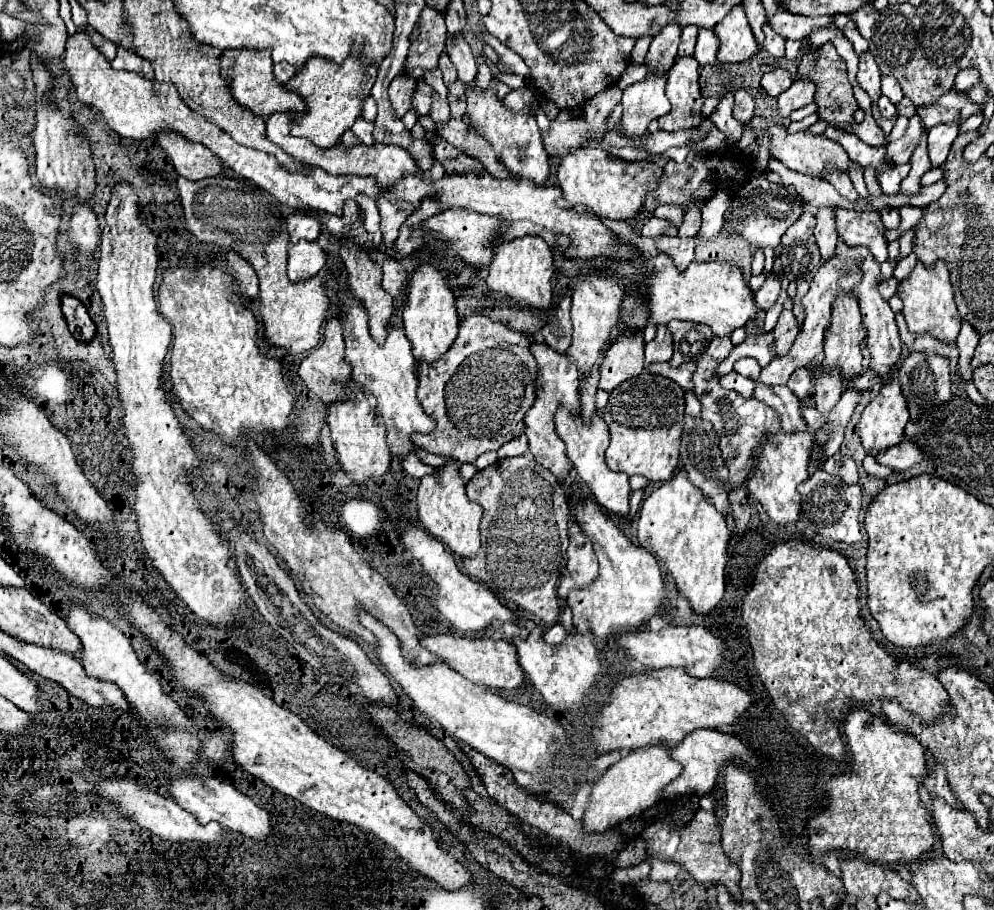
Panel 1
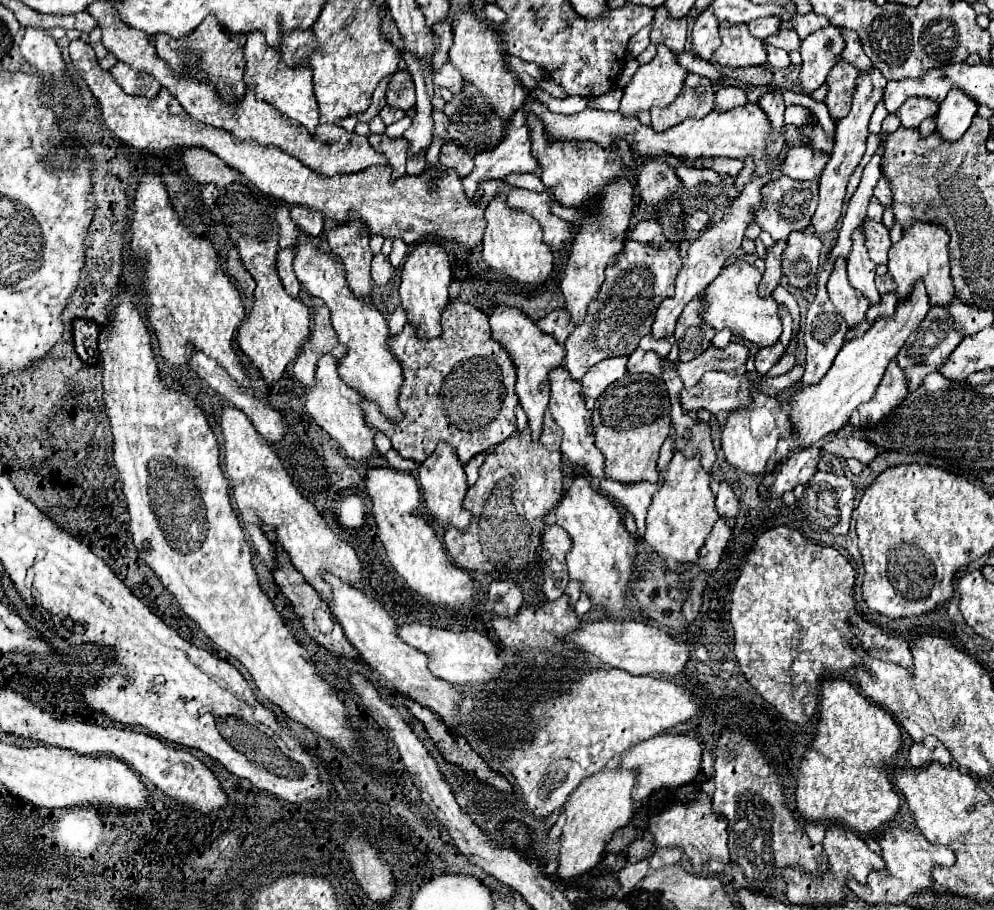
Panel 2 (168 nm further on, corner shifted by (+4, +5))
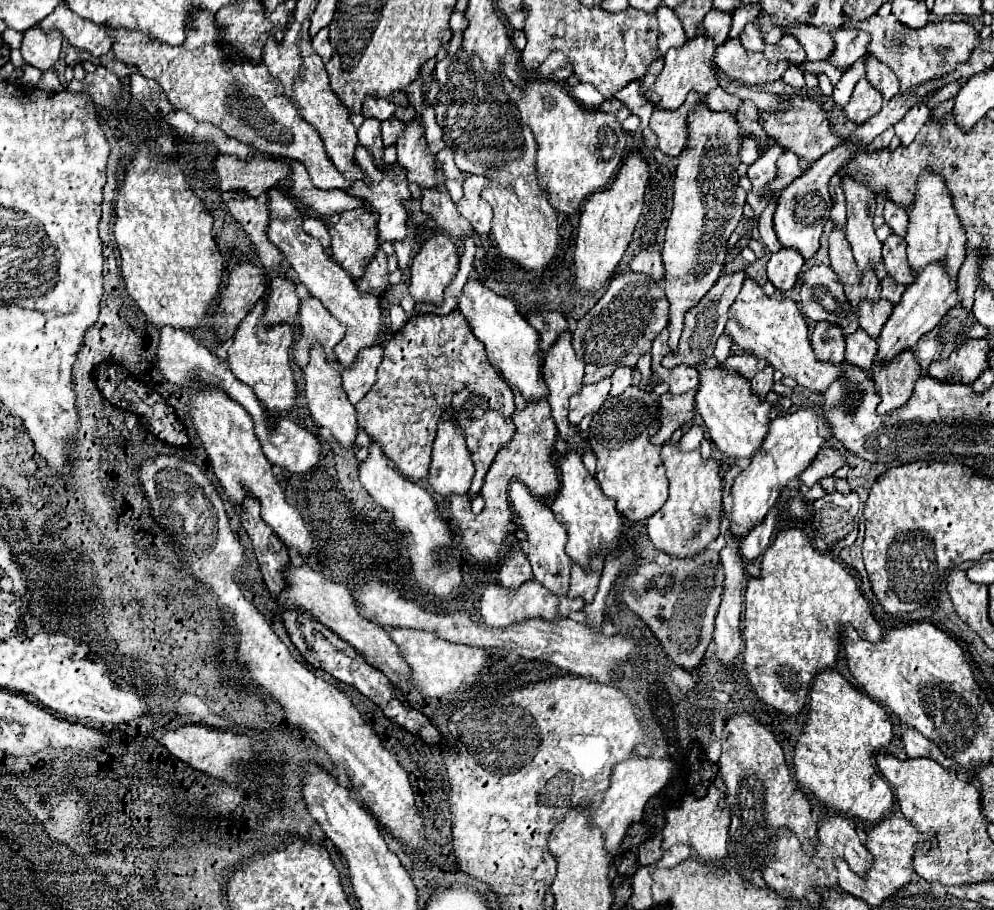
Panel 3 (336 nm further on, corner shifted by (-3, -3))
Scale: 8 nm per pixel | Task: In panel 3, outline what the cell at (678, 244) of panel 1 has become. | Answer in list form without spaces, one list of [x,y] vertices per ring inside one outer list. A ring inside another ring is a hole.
[[[626,272],[614,278],[594,308],[578,320],[574,336],[574,350],[586,364],[584,384],[594,384],[608,378],[618,366],[634,368],[638,358],[652,348],[652,340],[666,328],[666,294],[662,282],[650,280],[650,276],[636,276]]]

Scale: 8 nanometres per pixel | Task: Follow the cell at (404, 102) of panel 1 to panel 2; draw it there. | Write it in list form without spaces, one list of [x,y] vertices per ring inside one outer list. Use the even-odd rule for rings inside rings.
[[[383,106],[381,112],[379,112],[379,116],[385,122],[385,126],[389,126],[389,124],[401,120],[405,116],[405,112],[403,110],[397,110],[397,108],[391,108],[391,106]]]

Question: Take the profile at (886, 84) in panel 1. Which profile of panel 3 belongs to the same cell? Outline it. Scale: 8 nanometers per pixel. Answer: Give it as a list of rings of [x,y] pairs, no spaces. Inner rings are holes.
[[[952,82],[952,84],[948,84],[948,86],[944,86],[944,88],[940,88],[934,96],[930,96],[924,104],[932,110],[934,106],[938,106],[940,102],[944,102],[944,100],[950,100],[950,98],[954,98],[956,94],[958,94],[958,90],[960,90],[960,86],[958,86],[958,82]]]

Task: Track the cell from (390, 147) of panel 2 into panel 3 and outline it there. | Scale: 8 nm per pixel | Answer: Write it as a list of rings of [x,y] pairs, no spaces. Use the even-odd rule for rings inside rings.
[[[394,166],[394,170],[398,172],[398,178],[384,178],[378,186],[356,181],[346,190],[350,196],[368,200],[368,204],[378,212],[378,244],[406,238],[404,200],[410,198],[410,190],[406,176],[402,176],[402,168]]]

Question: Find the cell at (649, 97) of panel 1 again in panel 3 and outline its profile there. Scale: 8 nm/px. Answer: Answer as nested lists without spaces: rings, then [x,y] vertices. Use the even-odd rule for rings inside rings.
[[[700,24],[698,26],[698,32],[696,32],[696,38],[688,40],[684,46],[680,48],[670,48],[668,54],[664,56],[664,70],[660,72],[660,76],[656,78],[654,86],[646,92],[656,92],[660,96],[660,102],[658,106],[662,108],[668,108],[668,110],[676,110],[684,100],[686,96],[694,90],[698,94],[704,94],[704,92],[710,92],[710,88],[716,86],[716,74],[712,70],[712,58],[714,58],[714,42],[712,38],[706,36],[706,30],[704,26]]]

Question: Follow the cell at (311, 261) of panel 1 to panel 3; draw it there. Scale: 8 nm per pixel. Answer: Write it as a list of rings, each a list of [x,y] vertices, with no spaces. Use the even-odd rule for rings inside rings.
[[[272,278],[266,298],[266,308],[262,314],[262,324],[266,328],[286,322],[296,322],[298,318],[298,296],[294,282],[286,278]]]

